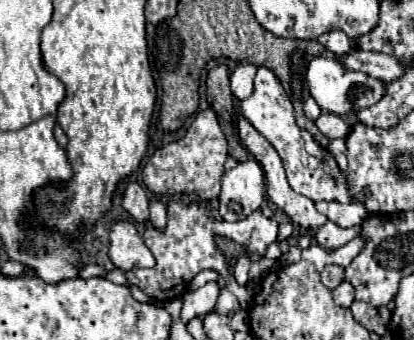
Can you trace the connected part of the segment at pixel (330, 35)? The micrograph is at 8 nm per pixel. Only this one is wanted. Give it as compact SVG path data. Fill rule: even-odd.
M333 30L333 32L327 32L319 38L319 42L335 56L345 56L349 54L349 50L355 48L355 40L349 38L345 32L341 30Z

